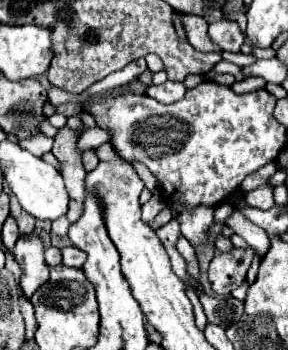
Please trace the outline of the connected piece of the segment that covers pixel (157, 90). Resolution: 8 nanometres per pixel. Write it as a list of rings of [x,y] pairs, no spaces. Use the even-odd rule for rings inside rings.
[[[166,81],[162,85],[150,85],[146,89],[146,95],[154,97],[160,103],[174,103],[174,101],[182,99],[184,93],[186,93],[186,87],[182,83],[176,83],[176,81]]]

